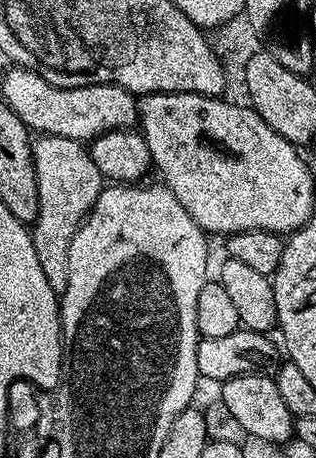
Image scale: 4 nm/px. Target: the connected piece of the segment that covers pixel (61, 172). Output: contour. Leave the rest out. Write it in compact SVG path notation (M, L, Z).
M42 135L32 143L34 168L36 169L36 190L40 192L40 209L32 224L34 248L44 269L48 285L58 296L66 292L68 285L68 245L72 237L86 219L86 214L94 208L96 197L100 197L104 180L96 161L92 161L89 150L79 140Z

